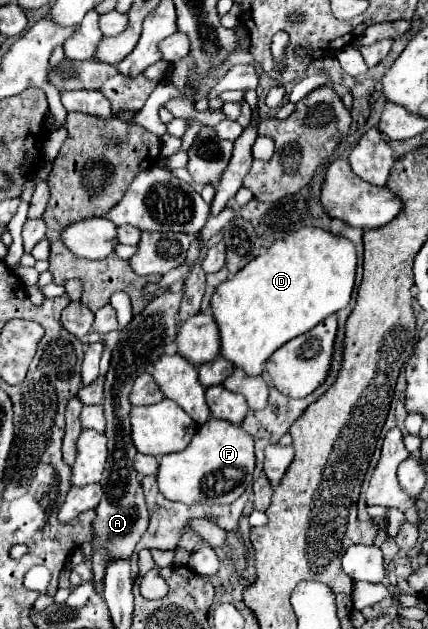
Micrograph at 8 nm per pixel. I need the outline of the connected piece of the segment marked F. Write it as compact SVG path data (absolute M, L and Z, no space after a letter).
M211 417L205 425L197 429L187 449L161 457L157 483L159 491L169 501L181 501L187 505L193 503L223 505L233 503L253 481L253 467L255 467L253 437L229 421Z

